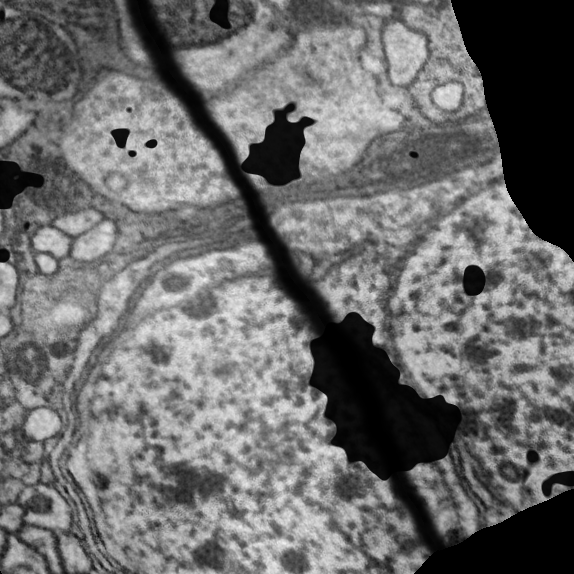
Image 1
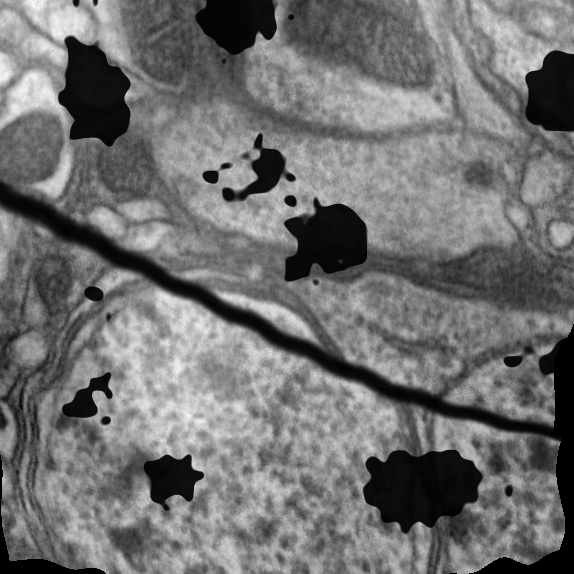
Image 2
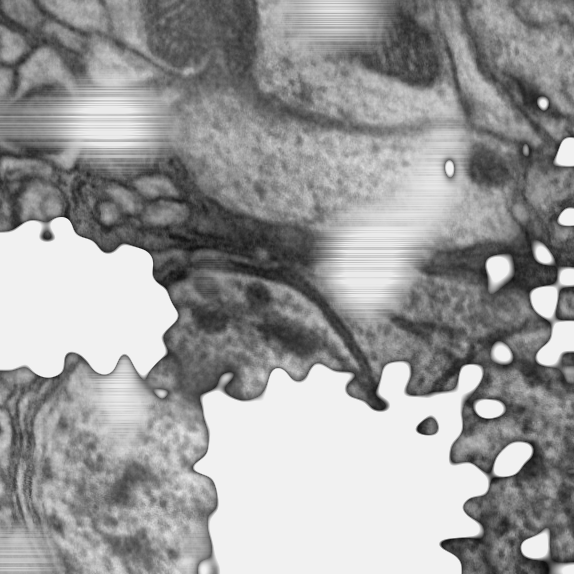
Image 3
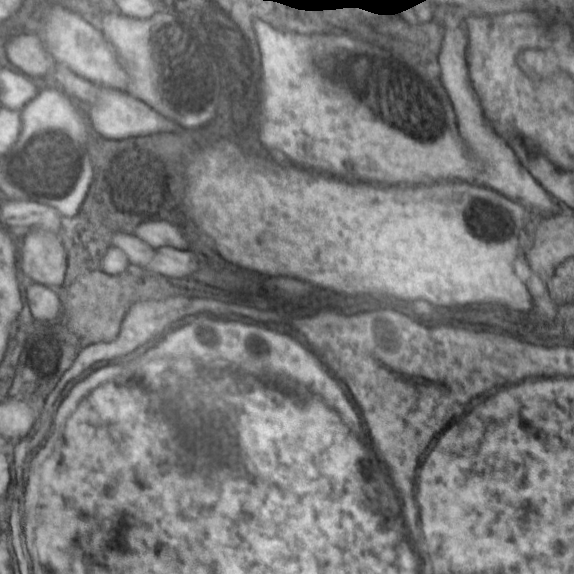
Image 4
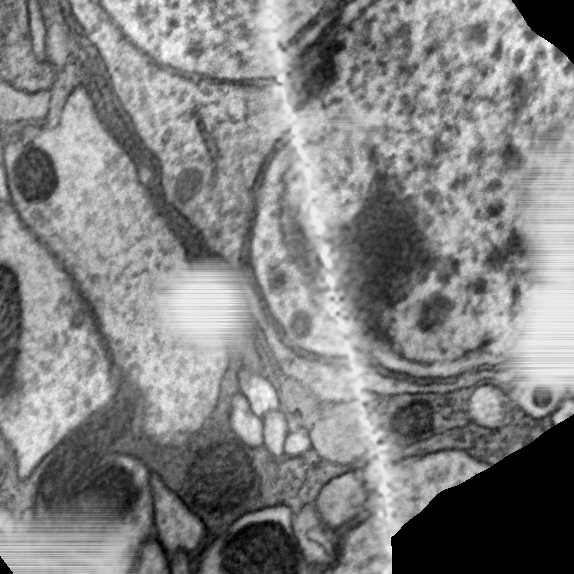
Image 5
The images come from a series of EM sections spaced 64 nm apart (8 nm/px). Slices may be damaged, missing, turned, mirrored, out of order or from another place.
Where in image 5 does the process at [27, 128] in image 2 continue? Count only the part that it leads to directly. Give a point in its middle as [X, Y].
[258, 554]

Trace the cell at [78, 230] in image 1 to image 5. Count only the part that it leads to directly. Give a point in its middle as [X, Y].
[249, 431]

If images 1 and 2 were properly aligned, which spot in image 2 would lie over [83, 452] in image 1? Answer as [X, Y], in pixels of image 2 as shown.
[56, 389]

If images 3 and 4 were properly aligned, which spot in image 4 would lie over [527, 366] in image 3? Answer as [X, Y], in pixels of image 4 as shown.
[524, 422]

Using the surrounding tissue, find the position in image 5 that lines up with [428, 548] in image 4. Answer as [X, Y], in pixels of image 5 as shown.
[328, 0]

